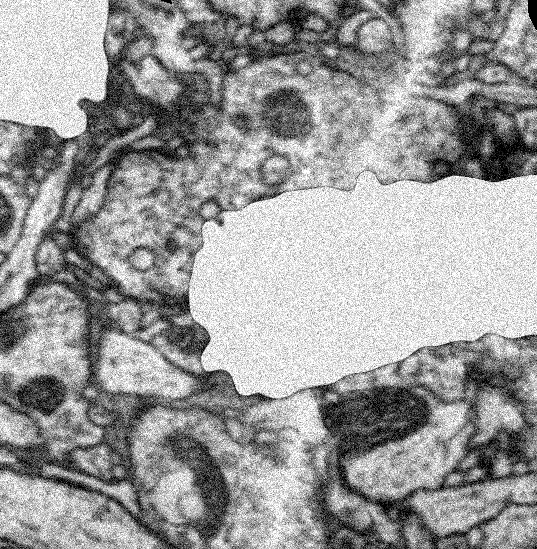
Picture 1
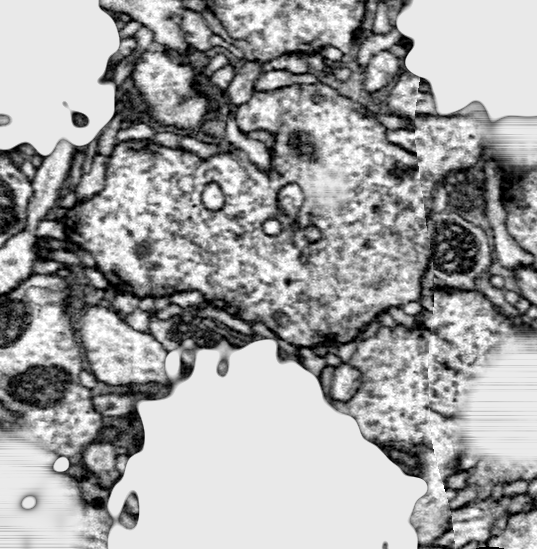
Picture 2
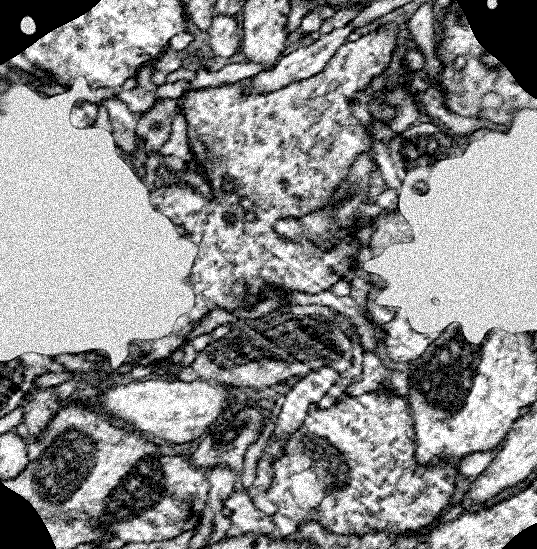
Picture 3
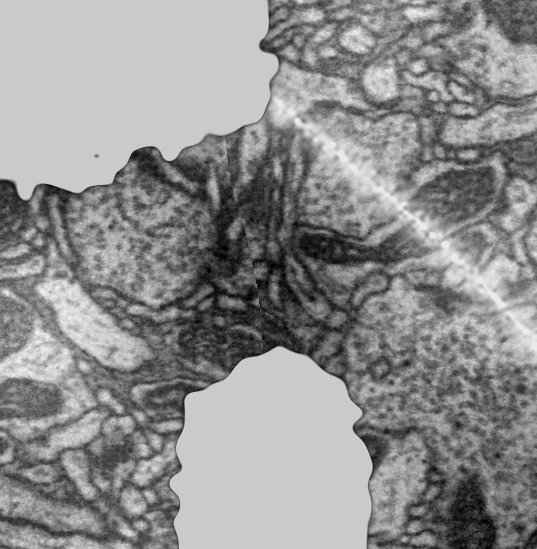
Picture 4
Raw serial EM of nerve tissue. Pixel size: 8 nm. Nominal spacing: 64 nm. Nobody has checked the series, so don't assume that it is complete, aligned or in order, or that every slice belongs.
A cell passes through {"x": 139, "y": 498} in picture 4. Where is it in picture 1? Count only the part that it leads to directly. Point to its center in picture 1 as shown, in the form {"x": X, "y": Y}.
{"x": 98, "y": 463}

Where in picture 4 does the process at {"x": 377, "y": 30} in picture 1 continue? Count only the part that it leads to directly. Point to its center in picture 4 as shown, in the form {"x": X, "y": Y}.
{"x": 356, "y": 41}

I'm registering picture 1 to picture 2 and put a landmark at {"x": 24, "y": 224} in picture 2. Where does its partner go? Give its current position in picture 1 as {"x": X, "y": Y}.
{"x": 26, "y": 235}

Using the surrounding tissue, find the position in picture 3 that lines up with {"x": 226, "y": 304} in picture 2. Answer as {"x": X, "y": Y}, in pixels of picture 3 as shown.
{"x": 238, "y": 308}

